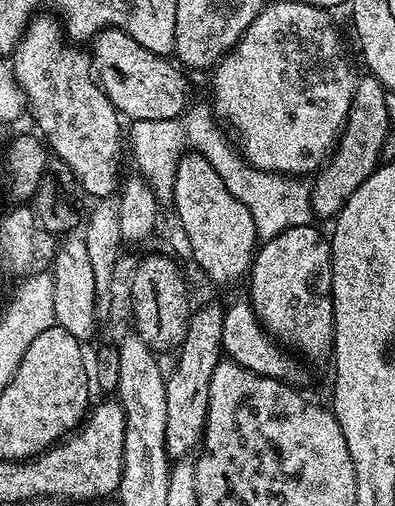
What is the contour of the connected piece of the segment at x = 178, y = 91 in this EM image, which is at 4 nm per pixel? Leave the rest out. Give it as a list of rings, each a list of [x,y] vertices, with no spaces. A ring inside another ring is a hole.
[[[108,27],[100,31],[94,36],[91,45],[89,54],[95,78],[107,94],[107,100],[115,106],[116,111],[126,118],[128,115],[128,120],[175,119],[187,110],[187,79],[170,58],[149,53],[145,45],[133,41],[133,37],[129,37],[118,27]]]

